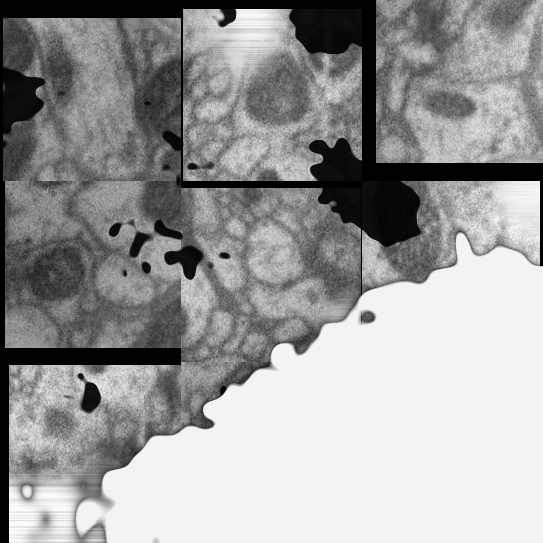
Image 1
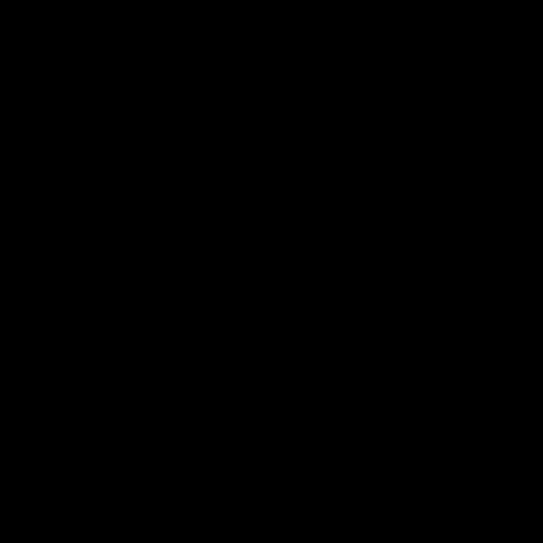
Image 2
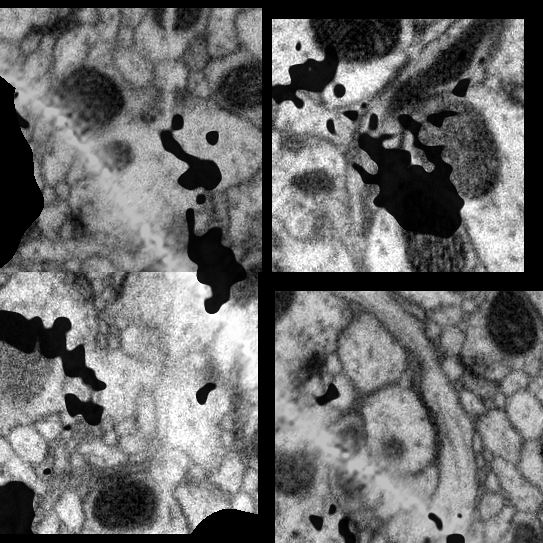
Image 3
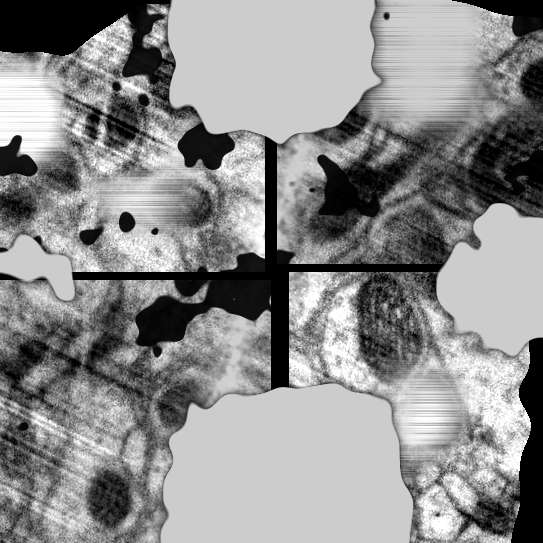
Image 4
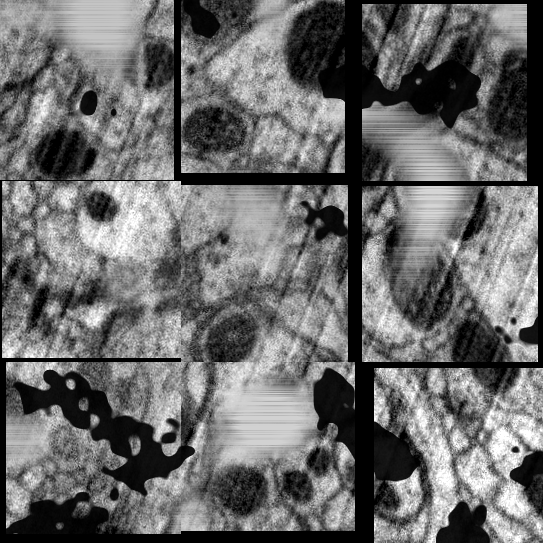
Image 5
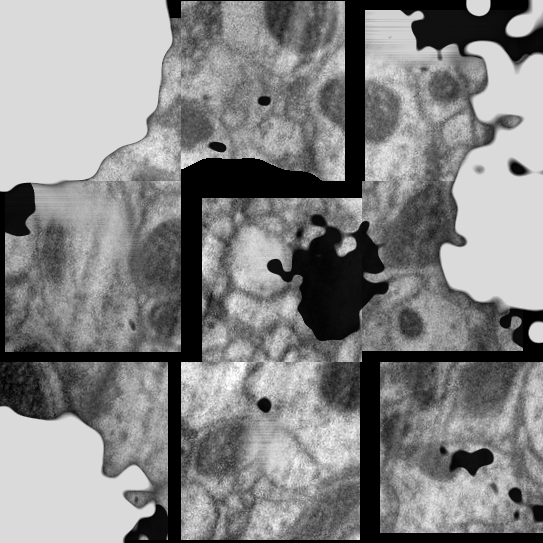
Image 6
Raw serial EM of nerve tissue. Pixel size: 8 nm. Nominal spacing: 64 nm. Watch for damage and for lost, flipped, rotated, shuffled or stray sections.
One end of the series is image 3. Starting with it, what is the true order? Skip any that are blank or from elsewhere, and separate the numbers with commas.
3, 5, 4, 1, 6

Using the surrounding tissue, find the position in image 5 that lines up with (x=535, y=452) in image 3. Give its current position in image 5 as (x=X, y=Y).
(x=524, y=493)

